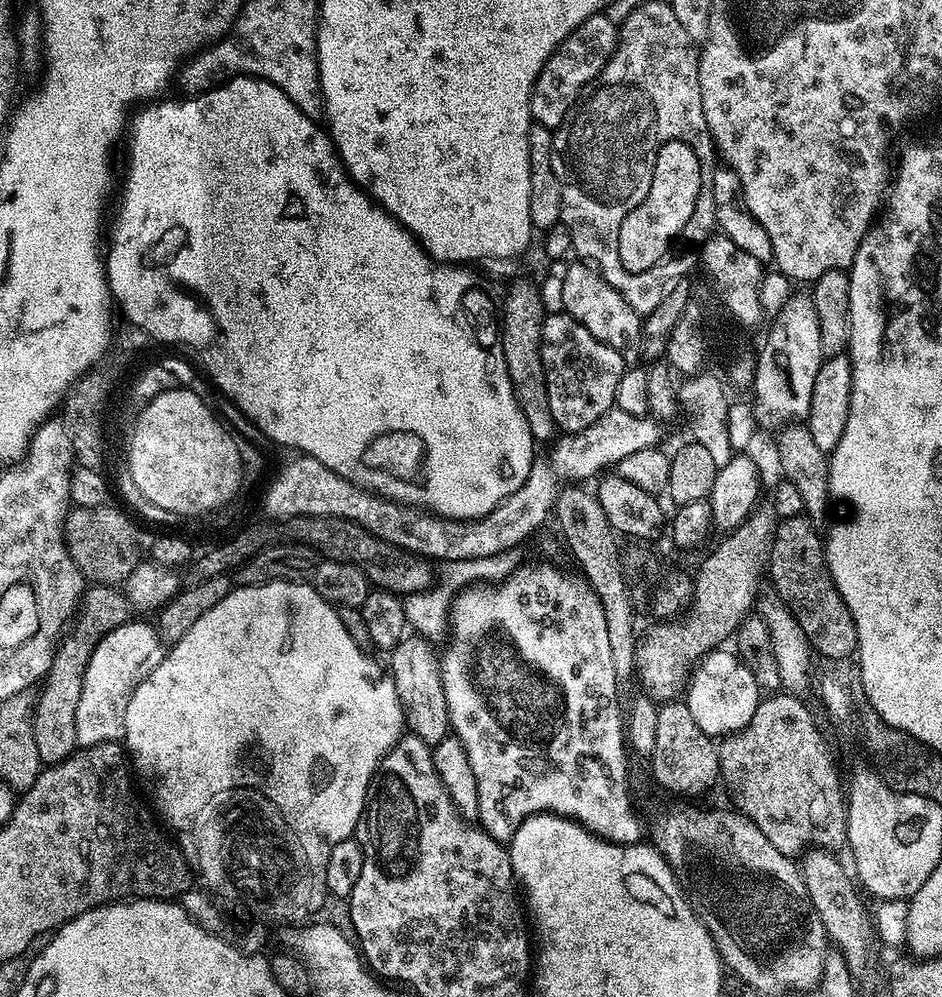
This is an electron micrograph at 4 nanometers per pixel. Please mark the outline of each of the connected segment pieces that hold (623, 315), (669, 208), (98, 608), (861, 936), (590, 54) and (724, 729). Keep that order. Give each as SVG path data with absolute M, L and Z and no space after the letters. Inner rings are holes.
M575 263L568 264L566 278L562 278L564 311L573 316L579 324L586 326L586 330L590 330L590 334L594 334L598 342L606 342L606 346L627 350L631 344L632 347L639 345L642 316L631 308L630 303L626 302L626 298L618 290L603 280L591 263Z
M674 140L664 143L659 148L654 166L654 178L651 179L650 184L652 192L656 192L656 184L660 184L660 192L668 192L668 196L664 196L664 200L660 200L660 196L652 196L652 200L648 200L644 208L636 206L626 216L625 221L622 222L622 230L628 232L628 236L624 236L628 244L624 244L624 248L667 248L670 250L674 244L673 240L682 234L678 228L672 228L672 224L680 224L684 230L686 222L694 212L701 190L701 166L698 165L694 150L682 141ZM672 192L680 192L680 200L672 200ZM676 204L680 204L680 208L676 208ZM676 216L680 216L680 220L676 220Z
M94 584L90 587L87 587L81 595L78 604L80 610L76 616L72 630L68 634L66 632L55 647L52 661L41 685L41 688L43 688L36 700L36 704L34 700L30 714L32 717L32 737L38 749L39 758L48 766L57 764L68 756L71 756L78 746L75 726L76 708L78 708L78 701L82 692L83 676L87 664L89 664L91 654L103 636L110 633L116 627L120 627L120 625L131 621L132 618L132 614L130 614L132 604L129 597L123 591L122 593L119 591L119 587L101 584Z
M809 847L798 860L802 882L806 882L806 894L810 894L812 911L818 914L818 918L822 918L824 933L827 934L831 947L840 951L845 966L849 968L845 969L856 978L868 976L876 964L872 957L872 942L877 939L873 917L870 908L868 910L864 905L865 897L858 891L849 869L844 869L832 856L835 855L831 851Z
M608 14L586 18L556 48L556 53L549 58L546 66L538 74L532 87L530 110L535 123L553 130L560 127L579 101L582 93L595 81L600 71L616 50L620 40L620 29L617 21L612 21Z
M715 649L695 665L684 696L694 722L713 738L724 738L744 729L762 698L762 692L747 665L733 651L725 650Z

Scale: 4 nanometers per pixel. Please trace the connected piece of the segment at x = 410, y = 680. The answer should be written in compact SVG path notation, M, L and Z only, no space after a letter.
M419 634L405 635L396 648L391 649L392 668L390 675L398 690L401 704L406 711L406 722L411 735L422 738L430 746L442 742L442 738L450 735L452 719L446 706L446 690L442 660L432 649L433 641Z

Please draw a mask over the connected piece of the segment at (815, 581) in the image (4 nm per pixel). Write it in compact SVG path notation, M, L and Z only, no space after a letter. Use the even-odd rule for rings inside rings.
M806 515L777 523L766 572L769 577L772 575L775 595L802 626L813 653L828 660L844 660L857 651L856 623L828 569L825 541Z

